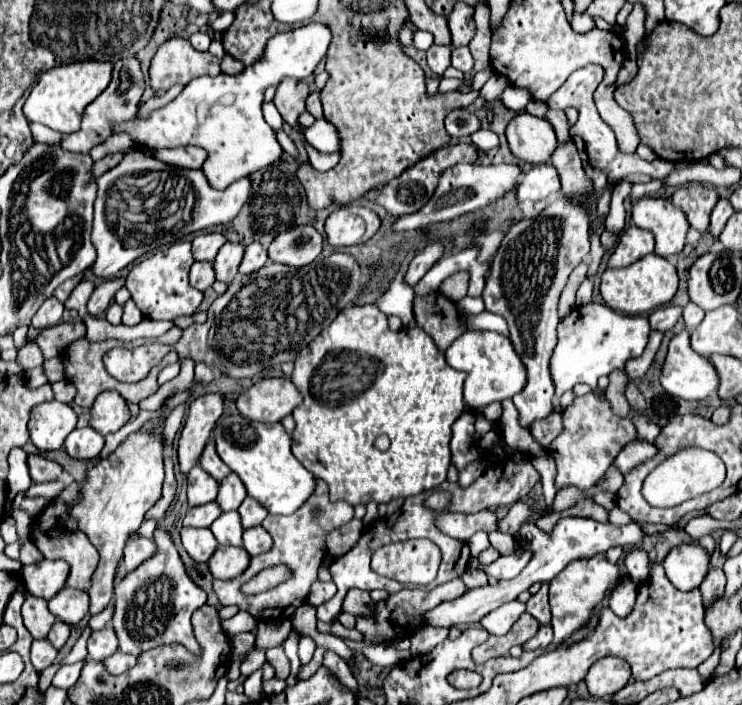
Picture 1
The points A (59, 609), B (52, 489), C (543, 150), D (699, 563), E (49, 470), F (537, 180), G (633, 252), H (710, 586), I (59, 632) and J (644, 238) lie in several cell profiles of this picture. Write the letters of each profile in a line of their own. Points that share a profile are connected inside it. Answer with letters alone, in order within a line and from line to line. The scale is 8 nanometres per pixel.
A
B
C
D
E
F
G J
H
I

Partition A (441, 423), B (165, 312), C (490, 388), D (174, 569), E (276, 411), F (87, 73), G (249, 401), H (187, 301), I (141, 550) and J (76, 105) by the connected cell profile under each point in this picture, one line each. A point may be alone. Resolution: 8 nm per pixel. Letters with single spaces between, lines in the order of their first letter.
A
B H
C
D
E G
F J
I

